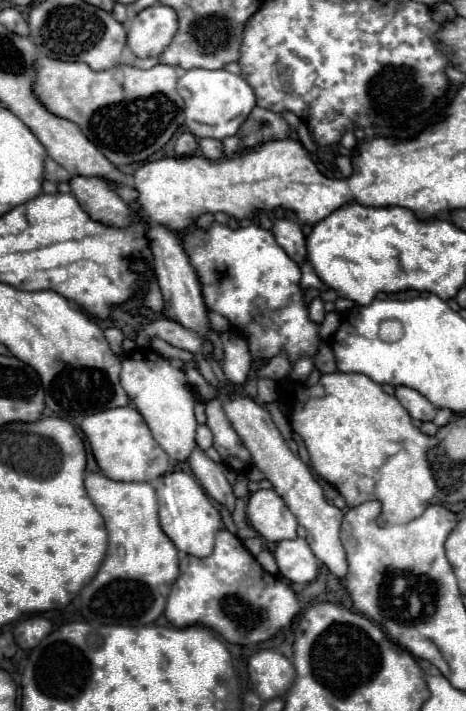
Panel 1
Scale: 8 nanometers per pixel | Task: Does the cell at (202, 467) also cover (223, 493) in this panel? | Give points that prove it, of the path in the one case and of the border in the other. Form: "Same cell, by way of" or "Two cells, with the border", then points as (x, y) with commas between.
Same cell, by way of (208, 482)

